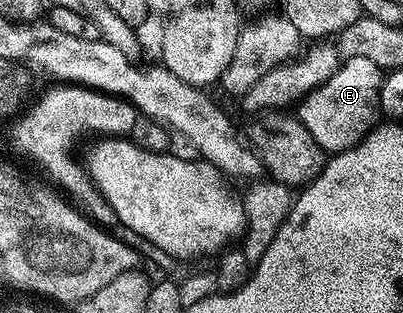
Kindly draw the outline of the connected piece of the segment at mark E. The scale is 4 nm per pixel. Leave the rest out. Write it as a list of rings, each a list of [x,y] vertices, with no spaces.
[[[347,57],[339,64],[336,72],[322,85],[315,85],[310,93],[301,101],[296,109],[299,121],[308,127],[312,139],[320,143],[320,147],[327,154],[343,153],[346,149],[352,149],[360,144],[371,133],[375,125],[380,121],[378,108],[378,91],[380,77],[372,71],[371,63],[363,57]]]

